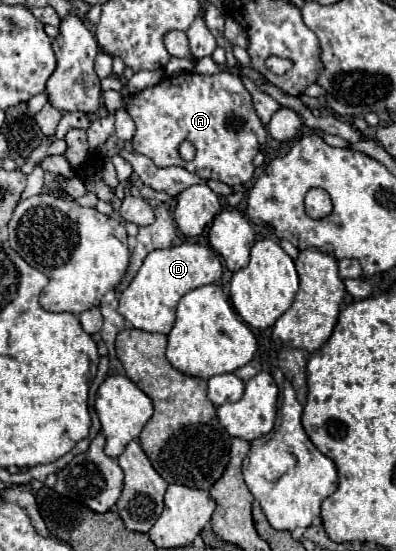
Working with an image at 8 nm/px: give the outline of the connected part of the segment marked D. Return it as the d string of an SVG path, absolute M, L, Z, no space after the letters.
M180 244L164 250L154 250L144 258L138 274L130 286L122 292L118 312L138 330L168 334L174 326L178 300L200 286L216 284L222 276L222 264L218 254L212 248L200 244Z

